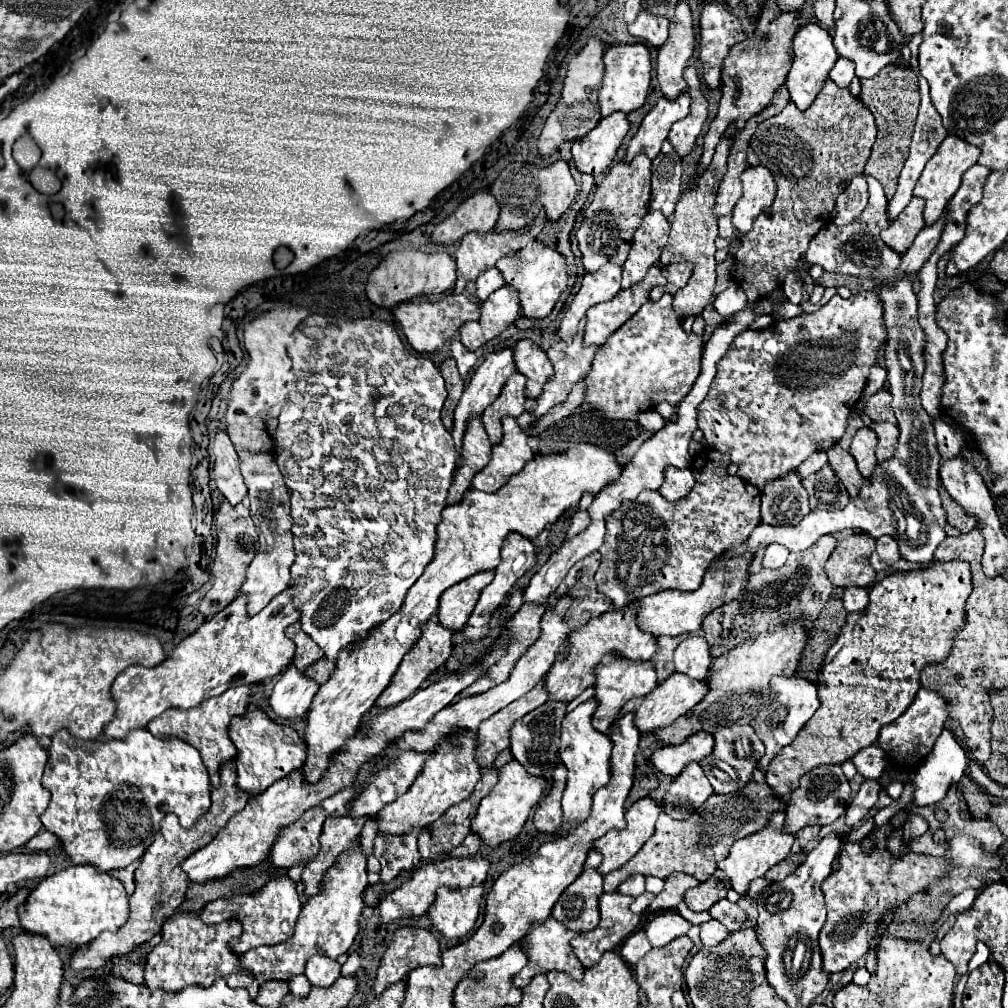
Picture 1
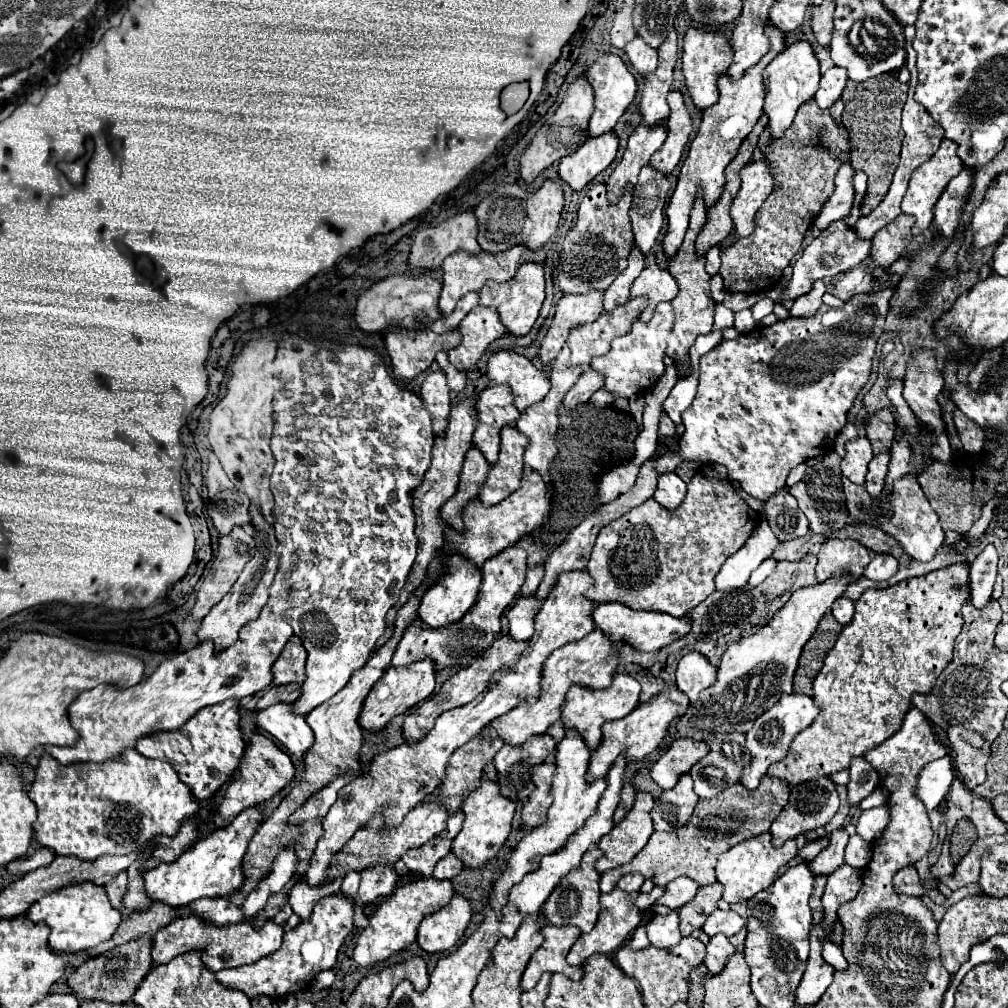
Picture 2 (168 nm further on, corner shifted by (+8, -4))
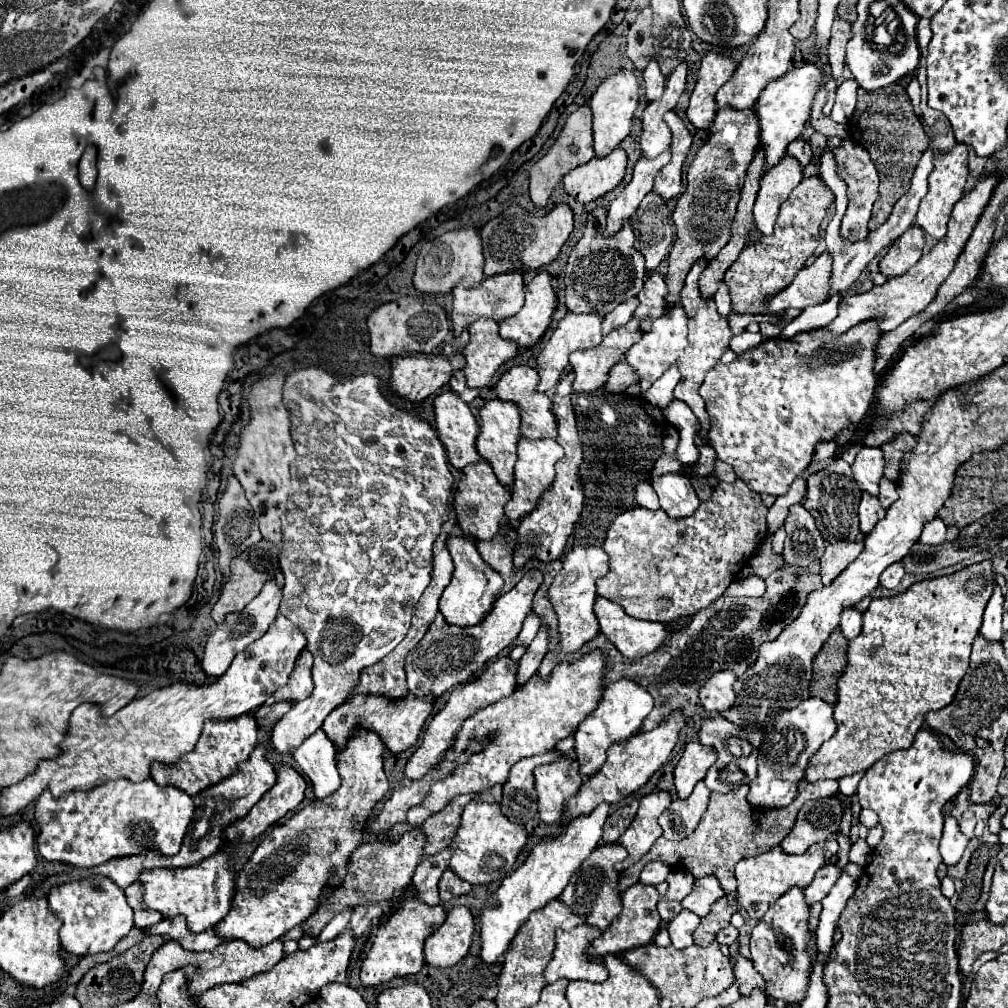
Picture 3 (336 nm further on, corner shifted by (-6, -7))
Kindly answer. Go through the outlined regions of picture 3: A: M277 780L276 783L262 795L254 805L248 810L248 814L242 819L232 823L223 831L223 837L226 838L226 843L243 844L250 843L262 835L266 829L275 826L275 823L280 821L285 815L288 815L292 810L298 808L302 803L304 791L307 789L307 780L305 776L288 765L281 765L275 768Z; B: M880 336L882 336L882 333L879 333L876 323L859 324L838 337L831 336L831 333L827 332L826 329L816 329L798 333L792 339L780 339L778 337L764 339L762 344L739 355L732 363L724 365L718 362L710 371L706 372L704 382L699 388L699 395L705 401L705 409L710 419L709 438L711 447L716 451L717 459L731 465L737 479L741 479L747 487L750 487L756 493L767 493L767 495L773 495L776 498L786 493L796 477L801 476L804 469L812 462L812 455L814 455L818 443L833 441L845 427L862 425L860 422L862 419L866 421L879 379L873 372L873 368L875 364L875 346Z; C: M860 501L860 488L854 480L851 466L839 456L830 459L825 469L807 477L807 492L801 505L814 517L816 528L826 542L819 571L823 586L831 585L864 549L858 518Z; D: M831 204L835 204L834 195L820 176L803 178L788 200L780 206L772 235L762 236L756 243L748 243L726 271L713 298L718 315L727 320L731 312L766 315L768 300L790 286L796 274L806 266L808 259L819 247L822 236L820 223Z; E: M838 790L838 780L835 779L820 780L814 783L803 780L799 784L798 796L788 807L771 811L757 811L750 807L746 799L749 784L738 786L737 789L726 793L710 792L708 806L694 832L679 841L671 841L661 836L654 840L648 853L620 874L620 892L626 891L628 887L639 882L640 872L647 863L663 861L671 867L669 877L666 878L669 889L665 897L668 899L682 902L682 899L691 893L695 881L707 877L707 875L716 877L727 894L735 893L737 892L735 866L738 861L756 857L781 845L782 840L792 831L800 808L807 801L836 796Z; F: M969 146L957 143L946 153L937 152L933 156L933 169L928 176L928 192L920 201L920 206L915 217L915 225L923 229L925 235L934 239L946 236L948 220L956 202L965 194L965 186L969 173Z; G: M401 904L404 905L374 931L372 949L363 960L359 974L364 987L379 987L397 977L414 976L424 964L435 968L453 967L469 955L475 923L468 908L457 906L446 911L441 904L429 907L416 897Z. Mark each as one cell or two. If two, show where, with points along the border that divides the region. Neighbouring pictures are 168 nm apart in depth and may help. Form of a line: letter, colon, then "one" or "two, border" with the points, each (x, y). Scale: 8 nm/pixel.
A: one
B: one
C: two, border (860, 538), (843, 540), (826, 543)
D: two, border (723, 281), (730, 297), (731, 311)
E: two, border (671, 869), (683, 867), (697, 879)
F: one
G: two, border (447, 911), (445, 918), (423, 941), (422, 957), (425, 963)

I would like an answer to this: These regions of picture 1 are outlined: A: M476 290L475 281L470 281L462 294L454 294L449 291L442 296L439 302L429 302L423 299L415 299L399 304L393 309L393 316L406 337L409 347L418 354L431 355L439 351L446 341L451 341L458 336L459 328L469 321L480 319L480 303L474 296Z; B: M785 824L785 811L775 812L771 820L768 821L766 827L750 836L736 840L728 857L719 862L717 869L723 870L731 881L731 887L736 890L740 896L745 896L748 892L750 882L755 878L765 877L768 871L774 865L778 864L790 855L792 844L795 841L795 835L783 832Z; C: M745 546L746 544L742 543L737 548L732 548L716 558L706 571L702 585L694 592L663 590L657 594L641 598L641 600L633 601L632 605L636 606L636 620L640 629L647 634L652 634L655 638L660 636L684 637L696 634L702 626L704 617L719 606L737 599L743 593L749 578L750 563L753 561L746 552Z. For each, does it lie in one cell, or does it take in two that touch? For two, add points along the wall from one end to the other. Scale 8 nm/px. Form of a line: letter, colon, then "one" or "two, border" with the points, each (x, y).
A: one
B: one
C: one

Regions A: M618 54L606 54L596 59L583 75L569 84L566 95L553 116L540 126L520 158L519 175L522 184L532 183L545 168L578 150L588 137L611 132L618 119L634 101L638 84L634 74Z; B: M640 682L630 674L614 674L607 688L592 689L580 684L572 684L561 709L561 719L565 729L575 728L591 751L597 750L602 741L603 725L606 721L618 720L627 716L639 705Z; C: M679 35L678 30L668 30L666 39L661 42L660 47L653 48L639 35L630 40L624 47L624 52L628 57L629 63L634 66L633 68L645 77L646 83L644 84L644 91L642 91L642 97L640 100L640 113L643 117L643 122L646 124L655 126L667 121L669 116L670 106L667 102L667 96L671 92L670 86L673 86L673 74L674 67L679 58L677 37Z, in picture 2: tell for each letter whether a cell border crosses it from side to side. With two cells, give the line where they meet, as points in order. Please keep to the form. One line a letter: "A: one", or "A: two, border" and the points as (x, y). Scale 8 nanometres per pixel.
A: two, border (584, 74), (593, 89), (594, 107), (588, 120), (589, 136)
B: one
C: two, border (657, 48), (656, 66), (645, 77)

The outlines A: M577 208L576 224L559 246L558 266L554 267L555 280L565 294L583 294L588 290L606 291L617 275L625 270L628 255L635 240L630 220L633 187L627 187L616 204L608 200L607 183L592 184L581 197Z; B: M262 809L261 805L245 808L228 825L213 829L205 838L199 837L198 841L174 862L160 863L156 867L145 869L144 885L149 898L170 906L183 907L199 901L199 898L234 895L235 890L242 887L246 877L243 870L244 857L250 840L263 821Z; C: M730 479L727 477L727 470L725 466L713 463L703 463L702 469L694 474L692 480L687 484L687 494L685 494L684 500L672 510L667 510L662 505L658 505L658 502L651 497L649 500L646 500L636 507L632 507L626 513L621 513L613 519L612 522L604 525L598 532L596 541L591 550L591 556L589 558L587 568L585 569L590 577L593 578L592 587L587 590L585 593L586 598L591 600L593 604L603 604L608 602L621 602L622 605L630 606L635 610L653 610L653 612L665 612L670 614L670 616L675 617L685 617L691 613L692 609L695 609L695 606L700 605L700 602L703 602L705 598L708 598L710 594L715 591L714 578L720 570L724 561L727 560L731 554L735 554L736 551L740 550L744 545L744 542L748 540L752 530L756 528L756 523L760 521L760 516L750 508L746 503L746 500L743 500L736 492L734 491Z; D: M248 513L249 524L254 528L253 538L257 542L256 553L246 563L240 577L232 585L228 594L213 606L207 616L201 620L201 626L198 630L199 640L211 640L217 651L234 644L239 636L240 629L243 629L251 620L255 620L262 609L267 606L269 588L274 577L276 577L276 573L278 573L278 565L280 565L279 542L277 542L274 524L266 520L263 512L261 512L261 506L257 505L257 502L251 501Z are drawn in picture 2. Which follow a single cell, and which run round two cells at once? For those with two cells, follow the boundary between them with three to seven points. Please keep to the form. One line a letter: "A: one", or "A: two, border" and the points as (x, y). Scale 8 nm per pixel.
A: one
B: one
C: one
D: one

